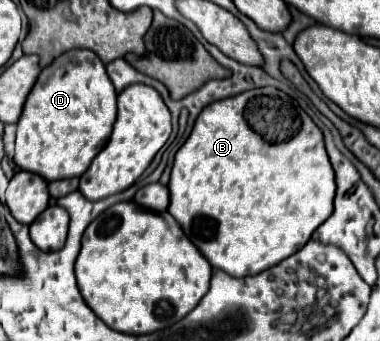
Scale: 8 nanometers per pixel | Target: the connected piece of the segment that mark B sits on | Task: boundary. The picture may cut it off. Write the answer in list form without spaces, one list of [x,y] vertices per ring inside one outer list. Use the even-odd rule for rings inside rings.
[[[272,86],[266,88],[256,88],[256,90],[246,90],[238,96],[230,96],[218,102],[212,102],[202,110],[202,114],[196,118],[196,124],[192,128],[192,134],[184,142],[184,146],[176,152],[174,166],[172,166],[172,176],[170,176],[170,206],[168,212],[176,218],[176,222],[182,226],[184,234],[192,240],[192,244],[208,258],[208,262],[214,268],[220,268],[228,272],[230,276],[244,278],[252,274],[260,274],[262,270],[268,270],[270,266],[276,266],[284,258],[292,256],[298,252],[312,236],[312,232],[332,214],[334,210],[334,194],[336,194],[336,182],[334,182],[334,170],[328,160],[326,148],[324,148],[324,136],[322,130],[312,122],[312,118],[298,106],[294,98],[290,98],[286,92],[276,90]]]

